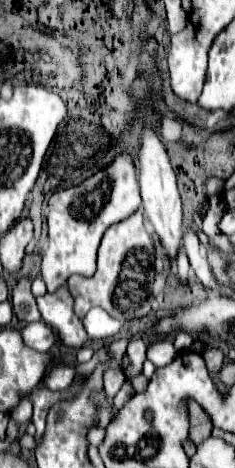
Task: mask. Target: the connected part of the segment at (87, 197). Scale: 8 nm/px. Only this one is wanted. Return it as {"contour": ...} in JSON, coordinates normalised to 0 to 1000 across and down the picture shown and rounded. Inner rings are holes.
{"contour":[[[511,331],[468,357],[417,365],[332,400],[238,408],[204,429],[204,532],[179,541],[170,583],[204,626],[281,605],[298,588],[391,592],[409,579],[409,536],[443,494],[553,464],[596,442],[579,357],[545,331]]]}

